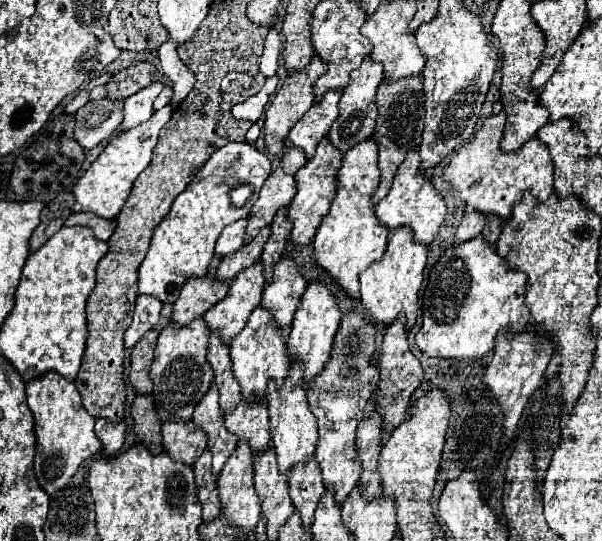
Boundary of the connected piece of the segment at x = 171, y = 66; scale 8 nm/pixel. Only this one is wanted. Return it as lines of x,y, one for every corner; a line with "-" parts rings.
165,42
157,48
157,56
161,62
161,68
165,72
165,76
173,82
173,98
171,98
171,106
177,106
193,88
195,84
195,74
191,74
191,70
181,62
181,58
177,56
177,46
173,42

